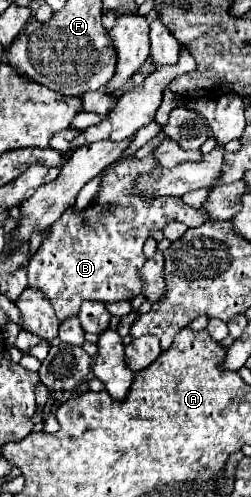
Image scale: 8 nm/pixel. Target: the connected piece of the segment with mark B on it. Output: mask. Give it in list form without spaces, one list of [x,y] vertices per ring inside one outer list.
[[[147,154],[141,160],[129,156],[121,164],[111,164],[99,186],[97,202],[81,212],[75,212],[73,208],[63,212],[59,222],[49,228],[51,232],[39,250],[31,256],[29,286],[41,290],[51,300],[59,320],[77,316],[85,300],[107,304],[131,300],[141,294],[143,284],[139,270],[147,260],[143,254],[143,242],[149,238],[151,230],[163,230],[171,220],[179,220],[189,228],[207,222],[207,216],[201,210],[183,204],[181,198],[149,200],[129,194],[135,178],[153,168],[159,168],[153,154]]]

